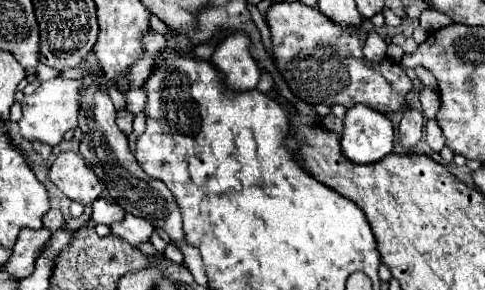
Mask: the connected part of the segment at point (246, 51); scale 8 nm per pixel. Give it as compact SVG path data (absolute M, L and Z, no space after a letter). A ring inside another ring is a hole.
M244 31L230 33L216 47L210 61L224 73L228 87L238 89L238 91L256 87L260 79L260 69L250 49L252 49L252 41Z

